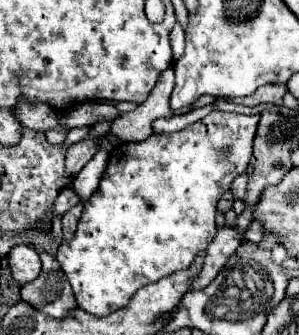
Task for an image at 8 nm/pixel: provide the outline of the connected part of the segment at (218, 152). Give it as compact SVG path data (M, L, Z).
M214 110L180 132L152 134L142 142L122 142L110 152L106 172L102 174L98 190L84 204L74 238L62 242L56 252L56 260L70 280L80 310L94 316L108 316L124 308L142 286L190 268L194 258L204 252L212 236L216 236L218 200L232 188L234 178L248 168L256 126L258 116Z

